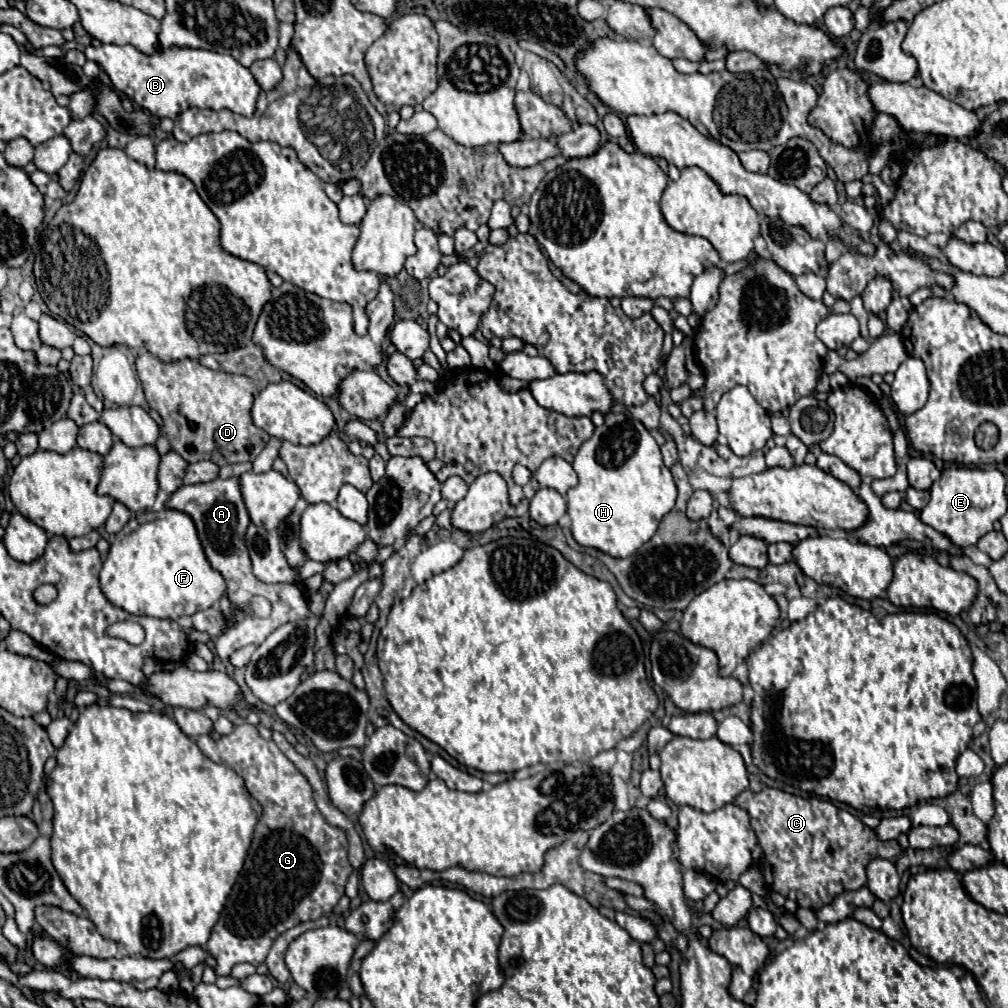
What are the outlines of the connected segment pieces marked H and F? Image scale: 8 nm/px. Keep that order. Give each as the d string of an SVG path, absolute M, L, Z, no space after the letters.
M606 413L604 425L596 427L594 435L580 445L572 467L578 475L578 485L568 489L568 515L572 519L572 535L584 547L596 547L612 557L628 557L656 533L660 519L674 507L676 485L662 461L660 447L642 421L630 415Z
M166 509L158 519L140 523L132 533L110 545L100 571L100 587L106 599L132 615L178 619L212 607L224 593L226 583L208 563L196 525L190 515Z

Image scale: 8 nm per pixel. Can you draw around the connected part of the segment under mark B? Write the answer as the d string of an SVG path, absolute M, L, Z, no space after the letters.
M101 44L96 48L88 45L84 54L88 60L96 61L98 65L102 65L106 69L110 81L114 83L114 87L118 91L122 91L124 95L134 99L142 109L150 111L156 117L176 119L176 115L180 115L180 111L186 111L188 107L214 109L214 111L230 109L230 111L240 113L244 117L252 117L256 111L256 99L258 99L260 87L254 81L252 73L228 55L218 55L218 53L206 51L206 49L178 49L178 47L172 47L172 49L158 53L158 55L142 55L132 45L120 47L120 45L115 44Z

